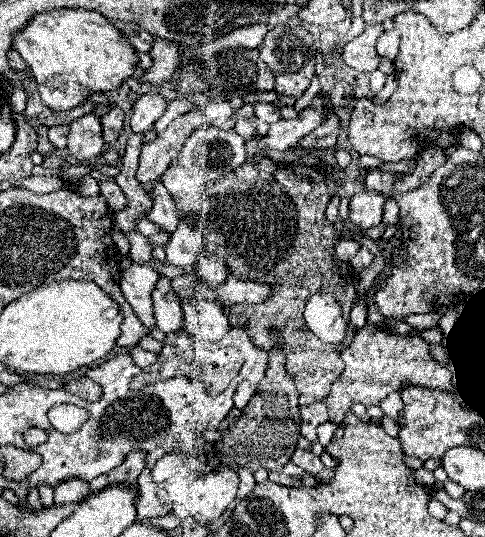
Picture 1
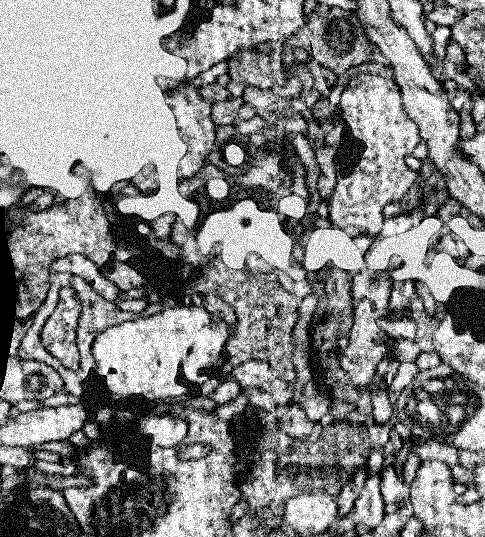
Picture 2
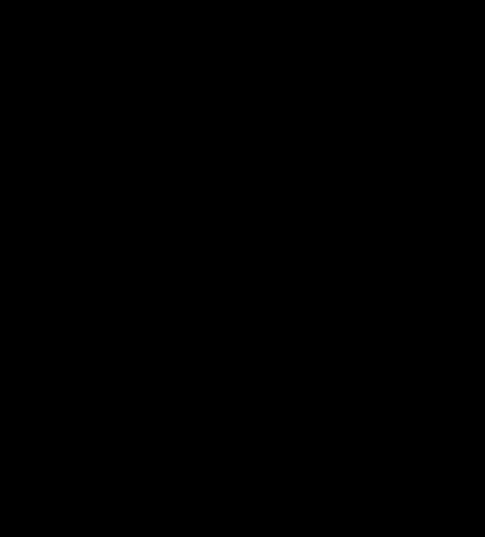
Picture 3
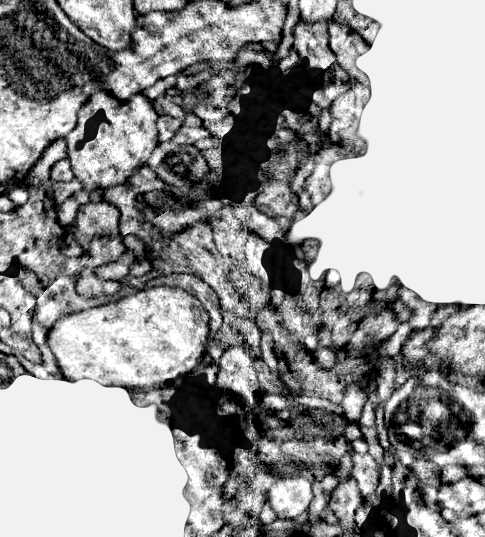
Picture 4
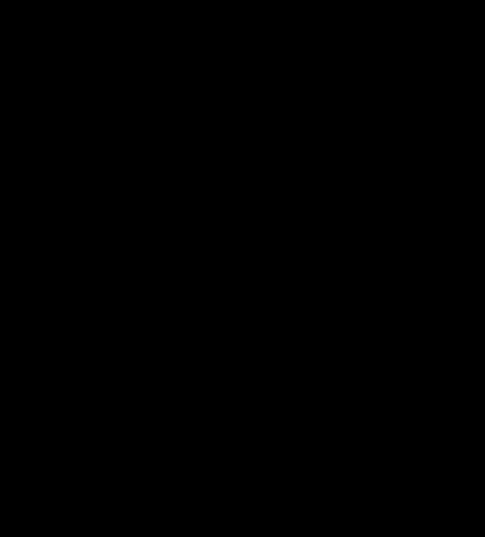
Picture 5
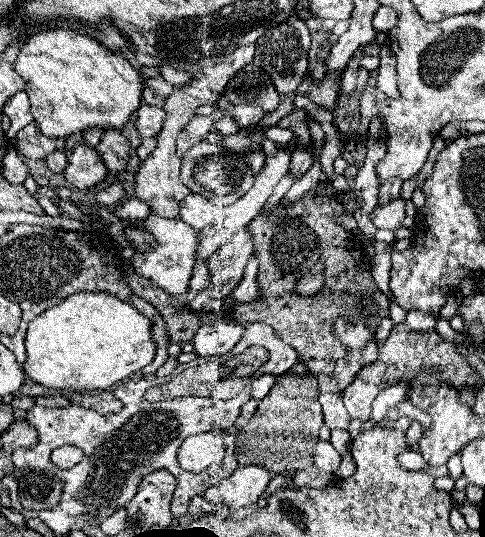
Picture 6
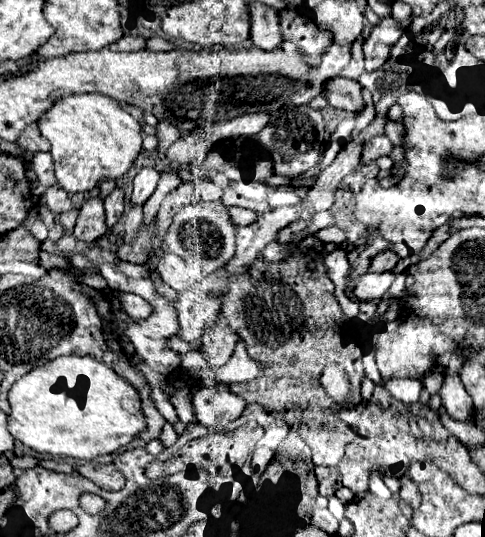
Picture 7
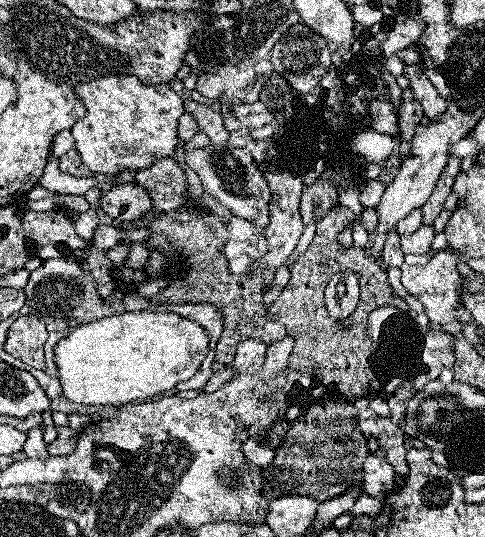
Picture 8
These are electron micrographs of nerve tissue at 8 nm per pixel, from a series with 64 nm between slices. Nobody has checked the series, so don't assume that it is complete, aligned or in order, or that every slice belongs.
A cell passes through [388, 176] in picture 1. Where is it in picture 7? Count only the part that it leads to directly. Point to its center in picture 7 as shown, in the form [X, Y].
[384, 262]

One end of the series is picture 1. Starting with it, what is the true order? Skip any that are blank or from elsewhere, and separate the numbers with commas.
1, 7, 6, 8, 4, 2

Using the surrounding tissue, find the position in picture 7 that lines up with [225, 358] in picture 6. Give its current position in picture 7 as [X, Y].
[221, 432]

